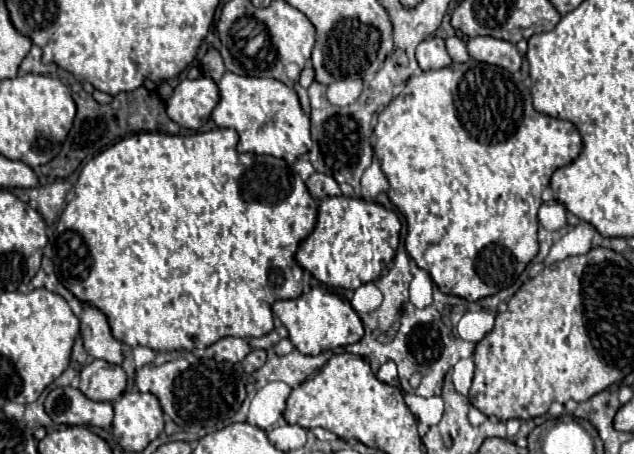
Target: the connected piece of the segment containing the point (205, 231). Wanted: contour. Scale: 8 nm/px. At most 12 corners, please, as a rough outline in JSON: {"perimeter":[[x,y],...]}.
{"perimeter":[[234,130],[94,156],[58,280],[130,348],[264,336],[318,204]]}

